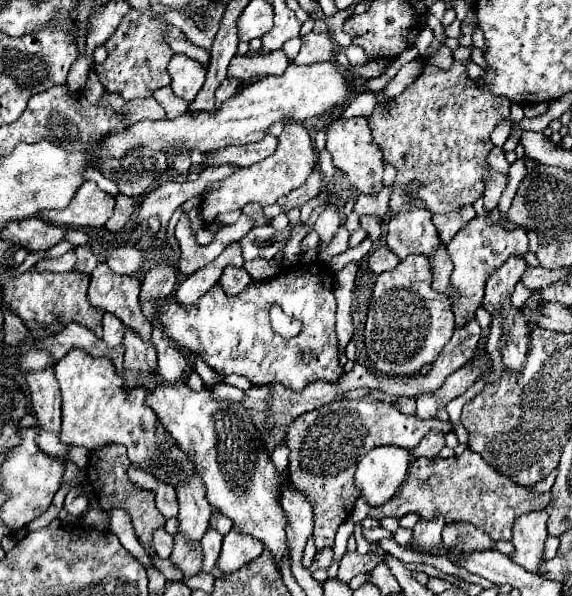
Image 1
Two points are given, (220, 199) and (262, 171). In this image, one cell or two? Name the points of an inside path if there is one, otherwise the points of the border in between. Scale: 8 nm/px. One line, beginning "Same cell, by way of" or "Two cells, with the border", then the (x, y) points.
Same cell, by way of (240, 185)

